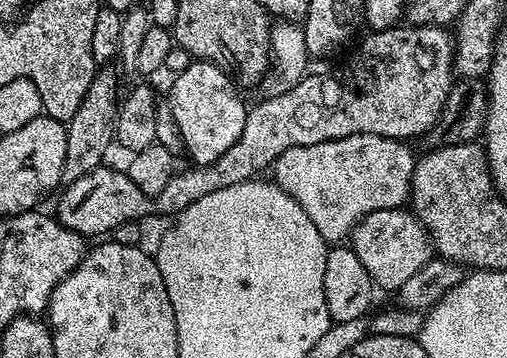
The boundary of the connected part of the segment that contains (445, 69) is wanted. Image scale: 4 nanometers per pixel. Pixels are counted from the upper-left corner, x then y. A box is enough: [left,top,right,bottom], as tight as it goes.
[55,24,455,236]

